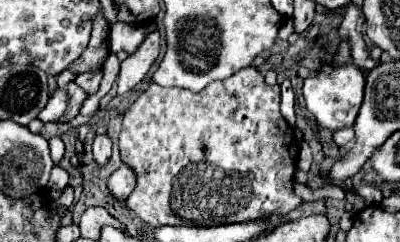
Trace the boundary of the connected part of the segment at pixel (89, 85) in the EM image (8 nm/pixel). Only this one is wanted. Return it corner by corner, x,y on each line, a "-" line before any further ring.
101,64
97,70
93,70
93,72
83,72
83,74
79,74
75,80
77,80
77,84
81,84
81,88
85,88
85,92
95,94
95,92
99,90
101,78
103,78
103,64

